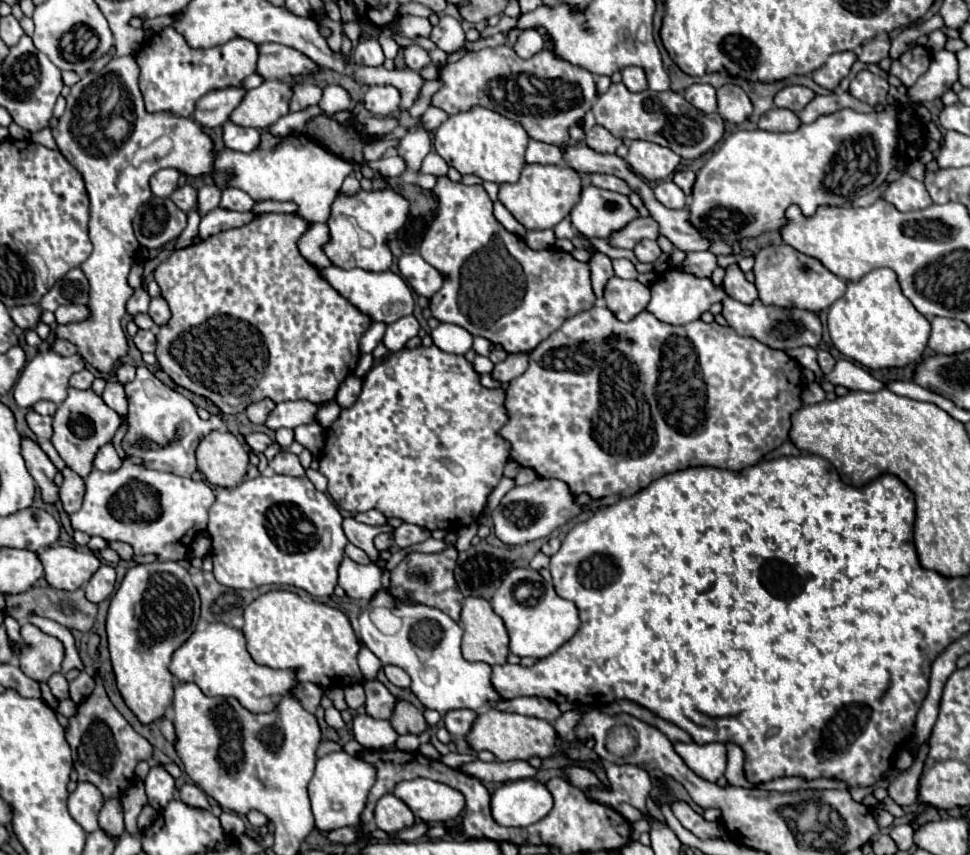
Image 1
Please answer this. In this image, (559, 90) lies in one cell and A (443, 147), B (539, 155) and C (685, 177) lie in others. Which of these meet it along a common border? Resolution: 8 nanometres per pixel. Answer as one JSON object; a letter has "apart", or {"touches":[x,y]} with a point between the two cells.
{"A":{"touches":[495,112]},"B":{"touches":[544,142]},"C":"apart"}

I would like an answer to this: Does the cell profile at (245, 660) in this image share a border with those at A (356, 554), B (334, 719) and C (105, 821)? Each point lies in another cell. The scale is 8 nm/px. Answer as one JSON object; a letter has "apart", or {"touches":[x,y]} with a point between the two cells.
{"A":"apart","B":"apart","C":"apart"}

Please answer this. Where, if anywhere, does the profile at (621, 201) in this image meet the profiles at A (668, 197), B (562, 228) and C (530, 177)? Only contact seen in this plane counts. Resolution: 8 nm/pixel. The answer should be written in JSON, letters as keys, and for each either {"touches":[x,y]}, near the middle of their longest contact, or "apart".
{"A":"apart","B":{"touches":[572,225]},"C":{"touches":[578,200]}}

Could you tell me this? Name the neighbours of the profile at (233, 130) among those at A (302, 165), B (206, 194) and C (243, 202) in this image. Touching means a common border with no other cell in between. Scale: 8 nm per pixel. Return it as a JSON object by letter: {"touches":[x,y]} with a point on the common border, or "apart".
{"A":{"touches":[247,152]},"B":"apart","C":"apart"}

